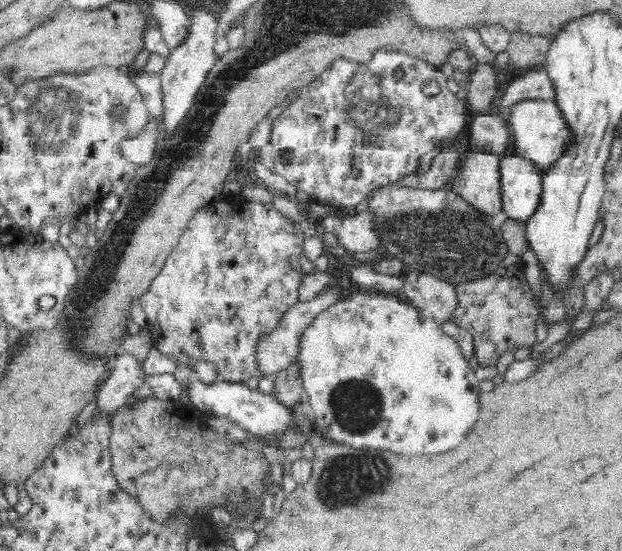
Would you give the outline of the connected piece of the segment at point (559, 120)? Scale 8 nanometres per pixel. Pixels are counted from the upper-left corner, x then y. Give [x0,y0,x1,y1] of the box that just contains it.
[508,100,576,176]

